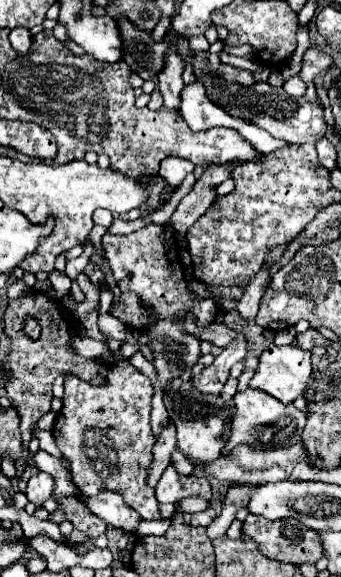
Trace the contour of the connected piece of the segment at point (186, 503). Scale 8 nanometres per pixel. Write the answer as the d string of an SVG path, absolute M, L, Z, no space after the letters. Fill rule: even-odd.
M198 496L184 498L178 502L178 506L183 513L194 514L204 511L210 503Z

